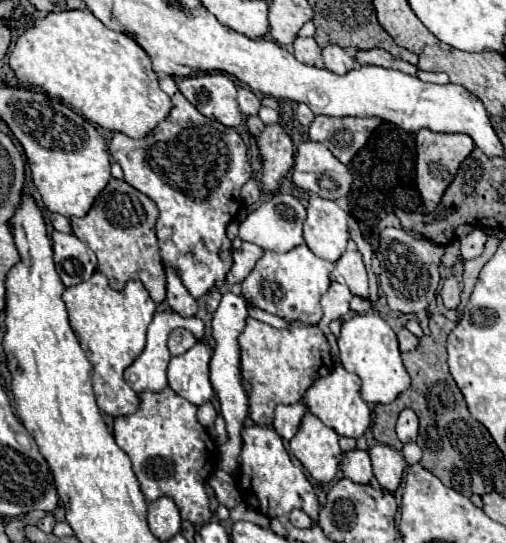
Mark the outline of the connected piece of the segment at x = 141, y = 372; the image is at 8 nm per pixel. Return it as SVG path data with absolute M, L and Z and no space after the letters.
M175 311L155 313L155 317L153 317L153 321L149 325L149 341L147 341L143 353L125 371L125 381L133 391L137 391L137 393L141 393L141 391L163 391L167 387L167 365L169 365L169 359L171 359L171 353L167 349L167 339L169 339L169 333L173 329L179 329L179 327L191 331L197 341L205 339L205 325L203 325L203 321L199 317L181 317Z

